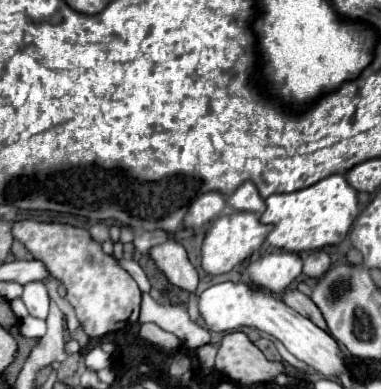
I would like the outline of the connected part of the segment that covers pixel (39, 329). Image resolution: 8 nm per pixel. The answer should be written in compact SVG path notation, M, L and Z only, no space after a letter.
M26 317L22 323L20 323L20 333L28 339L34 339L34 337L42 337L46 333L46 323L42 319L36 319L36 317Z

